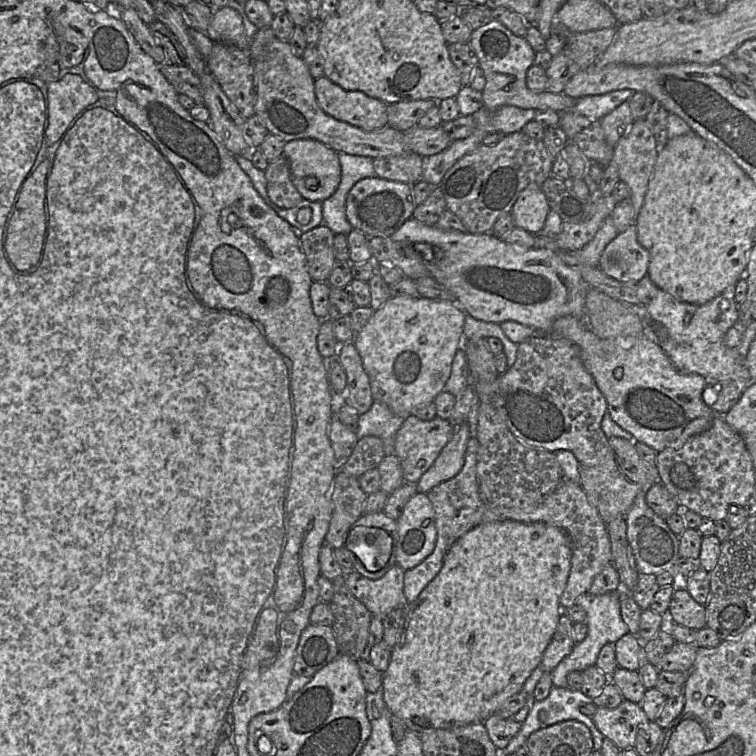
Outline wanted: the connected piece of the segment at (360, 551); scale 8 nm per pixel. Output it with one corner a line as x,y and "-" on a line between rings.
350,528
344,545
370,572
377,572
388,562
392,550
391,536
381,528

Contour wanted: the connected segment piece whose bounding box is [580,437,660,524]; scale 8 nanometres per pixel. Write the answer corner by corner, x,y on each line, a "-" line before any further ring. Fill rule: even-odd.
610,437
608,442
609,450
604,459
596,466
582,466
580,470
580,485
606,524
618,517
626,517
637,494
660,482
657,467
642,460
633,443
620,437

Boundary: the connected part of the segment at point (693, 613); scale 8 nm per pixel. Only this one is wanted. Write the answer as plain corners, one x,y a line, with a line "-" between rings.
683,588
675,589
669,609
664,616
671,618
675,624
695,630
706,627
705,606
696,602

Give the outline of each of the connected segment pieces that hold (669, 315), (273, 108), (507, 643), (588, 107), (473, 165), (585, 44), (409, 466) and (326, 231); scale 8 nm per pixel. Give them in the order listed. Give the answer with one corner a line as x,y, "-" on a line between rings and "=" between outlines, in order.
648,275
637,284
648,291
649,300
645,305
647,332
650,331
659,341
678,371
699,374
707,381
753,381
745,358
736,348
730,348
724,343
726,332
733,326
739,326
739,305
735,302
736,285
730,285
720,295
703,305
694,305
674,299
659,289
=
274,37
269,42
251,41
248,49
253,65
253,82
256,94
255,114
269,133
284,142
297,139
314,139
336,152
365,156
373,159
408,153
404,132
385,126
375,131
364,131
326,114
318,105
315,79
301,57
297,57
288,42
=
513,520
482,523
461,536
448,550
435,578
421,591
415,601
404,608
403,627
391,650
387,669
382,676
383,699
392,715
402,719
416,733
429,728
449,729
475,722
484,722
512,695
520,692
532,671
540,667
542,655
552,640
563,609
560,598
571,569
572,549
568,535
555,526
543,523
523,523
=
616,90
602,95
585,96
576,100
573,109
590,120
601,120
607,114
630,100
634,91
=
523,131
506,134
491,144
482,143
459,159
445,174
441,184
447,209
456,214
472,234
491,233
497,219
510,213
520,193
530,185
541,187
552,174
554,159
544,142
529,137
=
611,27
568,34
565,41
565,46
558,55
553,56
550,66
546,69
546,90
553,93
561,93
565,85
575,74
594,64
596,58
607,50
607,48
613,42
616,33
617,27
=
416,415
405,417
396,433
394,443
394,454
400,461
405,482
417,484
448,444
455,429
456,427
448,419
442,419
438,416
429,421
421,420
=
319,225
300,235
300,243
313,281
327,282
336,262
333,249
335,233
326,225

